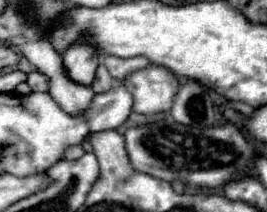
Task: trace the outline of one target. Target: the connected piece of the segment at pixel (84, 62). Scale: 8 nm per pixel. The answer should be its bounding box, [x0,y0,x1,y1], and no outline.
[62,39,100,85]

